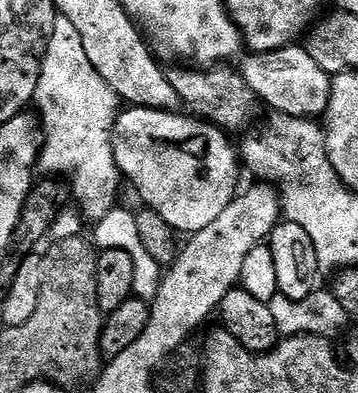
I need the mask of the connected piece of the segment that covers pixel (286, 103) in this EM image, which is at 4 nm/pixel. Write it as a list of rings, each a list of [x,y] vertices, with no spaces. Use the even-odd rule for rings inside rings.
[[[292,43],[277,51],[251,53],[245,57],[242,58],[242,77],[256,98],[268,105],[268,110],[308,119],[318,118],[326,112],[332,74],[321,71],[302,44]]]

